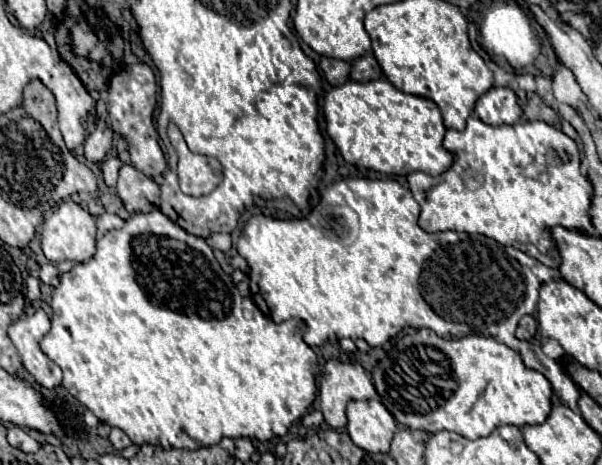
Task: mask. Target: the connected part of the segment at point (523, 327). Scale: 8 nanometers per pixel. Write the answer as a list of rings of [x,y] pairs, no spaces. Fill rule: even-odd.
[[[524,316],[518,322],[518,330],[516,330],[516,338],[520,340],[532,340],[536,334],[536,320],[532,316]]]

